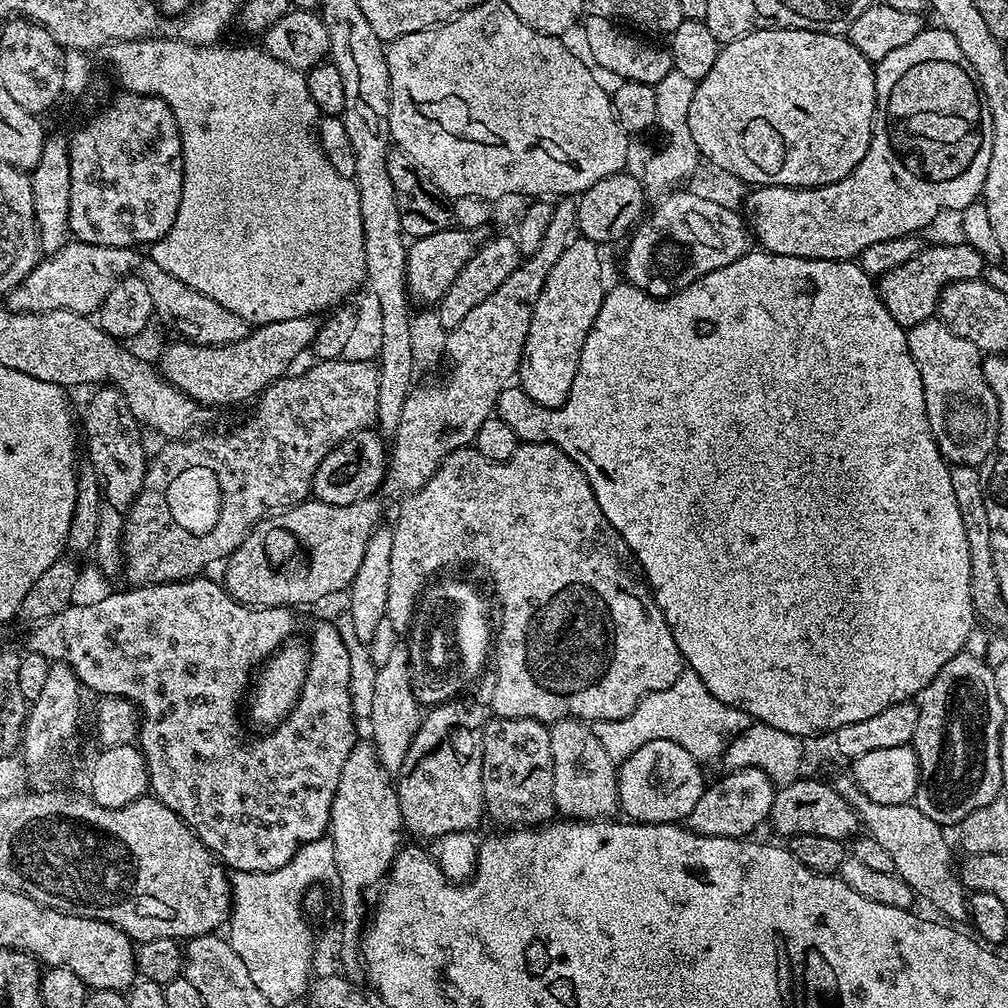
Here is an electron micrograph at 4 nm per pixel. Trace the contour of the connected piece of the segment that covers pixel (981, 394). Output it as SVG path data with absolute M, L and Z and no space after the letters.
M939 318L907 329L910 354L922 374L926 418L932 437L949 465L980 466L993 455L1000 433L1000 411L986 382L982 353L974 342L958 338Z

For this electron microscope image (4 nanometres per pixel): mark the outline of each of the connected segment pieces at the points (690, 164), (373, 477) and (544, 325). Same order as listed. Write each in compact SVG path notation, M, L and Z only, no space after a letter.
M676 69L655 85L656 124L665 133L665 140L664 146L647 160L644 172L641 171L640 174L644 184L644 195L649 201L657 201L659 197L677 187L677 183L690 177L702 162L697 143L694 142L689 128L690 103L693 101L696 85L694 80Z
M372 430L356 432L334 450L330 450L314 474L311 495L334 506L350 506L359 500L375 497L386 475L386 444L379 438Z
M573 240L570 246L566 246L562 258L558 258L554 270L550 270L546 286L542 286L542 294L538 294L538 306L534 306L534 318L530 320L530 334L526 338L524 357L520 359L518 384L530 398L534 398L534 402L547 408L560 408L570 398L586 334L590 334L594 318L598 318L598 310L602 310L606 283L604 284L604 260L600 257L600 252L601 245L592 240Z

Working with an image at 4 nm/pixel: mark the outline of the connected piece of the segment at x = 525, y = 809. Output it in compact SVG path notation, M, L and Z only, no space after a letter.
M499 718L489 719L484 727L484 753L482 754L482 790L484 791L484 803L489 817L493 816L504 826L539 826L549 823L557 815L556 803L554 802L554 754L550 750L550 728L549 725L542 723L534 718Z

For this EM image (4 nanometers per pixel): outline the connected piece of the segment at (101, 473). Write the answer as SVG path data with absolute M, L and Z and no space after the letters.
M100 386L95 389L92 401L84 408L84 432L82 428L82 440L88 443L87 463L96 475L96 481L100 483L101 493L106 494L106 504L119 514L127 513L132 506L140 487L144 481L144 469L146 467L146 455L144 456L144 444L140 441L141 425L136 415L130 410L124 395L115 386Z

